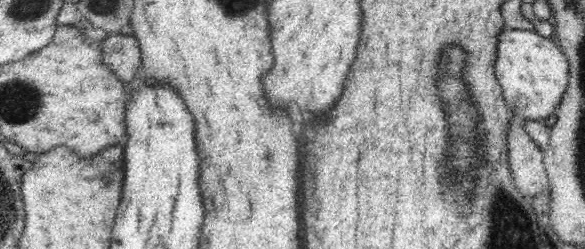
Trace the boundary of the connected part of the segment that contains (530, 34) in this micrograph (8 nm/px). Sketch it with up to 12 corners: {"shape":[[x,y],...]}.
{"shape":[[507,28],[493,74],[508,111],[543,121],[569,66],[550,38]]}

